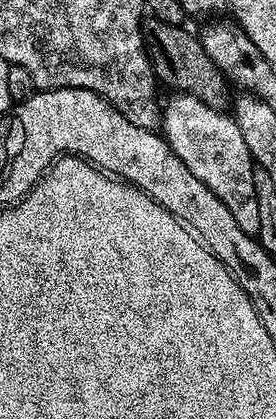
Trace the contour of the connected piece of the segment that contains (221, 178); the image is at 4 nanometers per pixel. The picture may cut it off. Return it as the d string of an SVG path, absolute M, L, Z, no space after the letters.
M177 92L169 96L171 98L167 100L166 107L164 104L160 110L162 137L172 148L172 152L176 152L176 156L180 156L184 164L188 164L188 172L192 172L192 176L196 176L200 184L204 184L209 190L216 192L216 196L220 196L224 208L232 212L232 217L236 220L236 228L242 229L245 234L257 235L260 228L260 207L256 201L256 184L254 183L256 163L248 152L248 144L244 144L244 136L240 136L240 128L229 113L223 112L217 106L209 106L196 100L196 96Z

